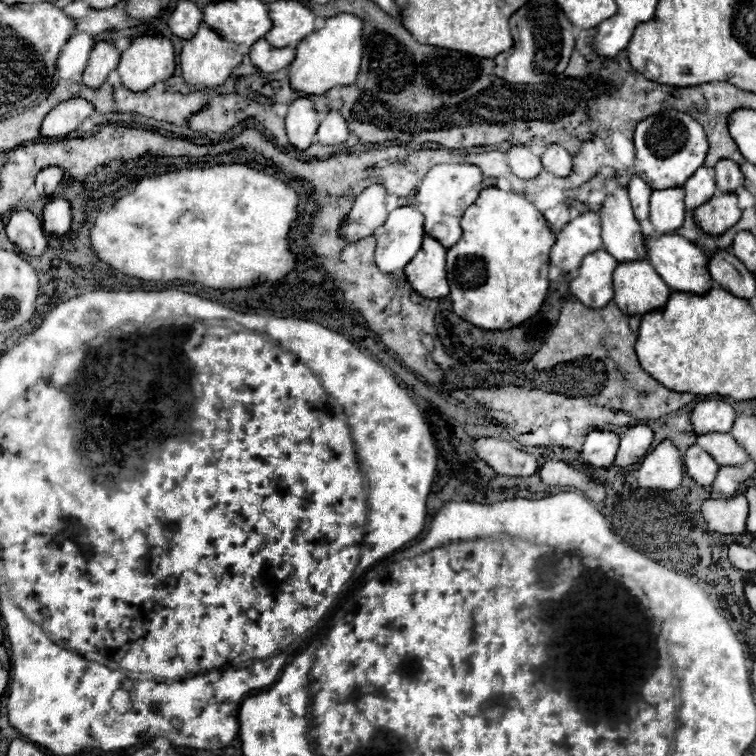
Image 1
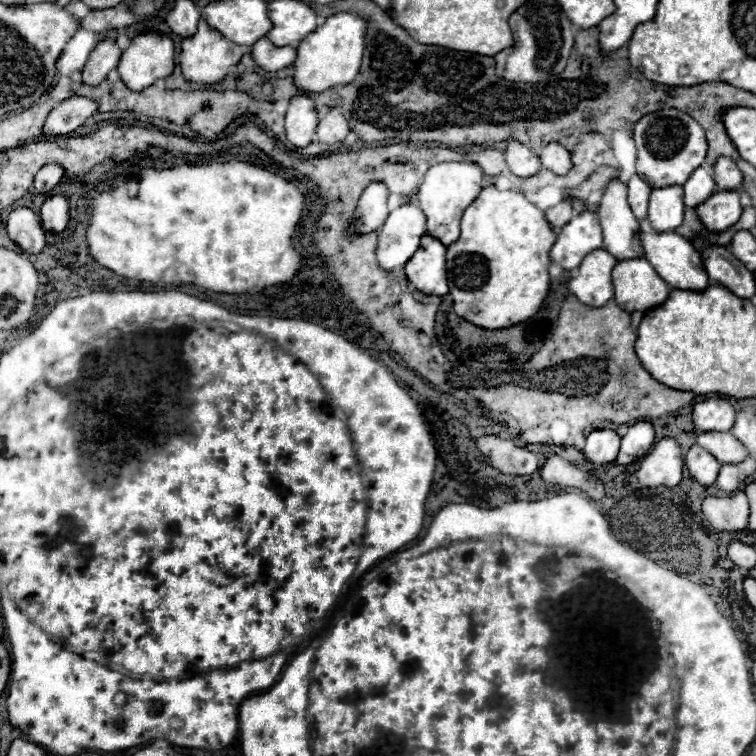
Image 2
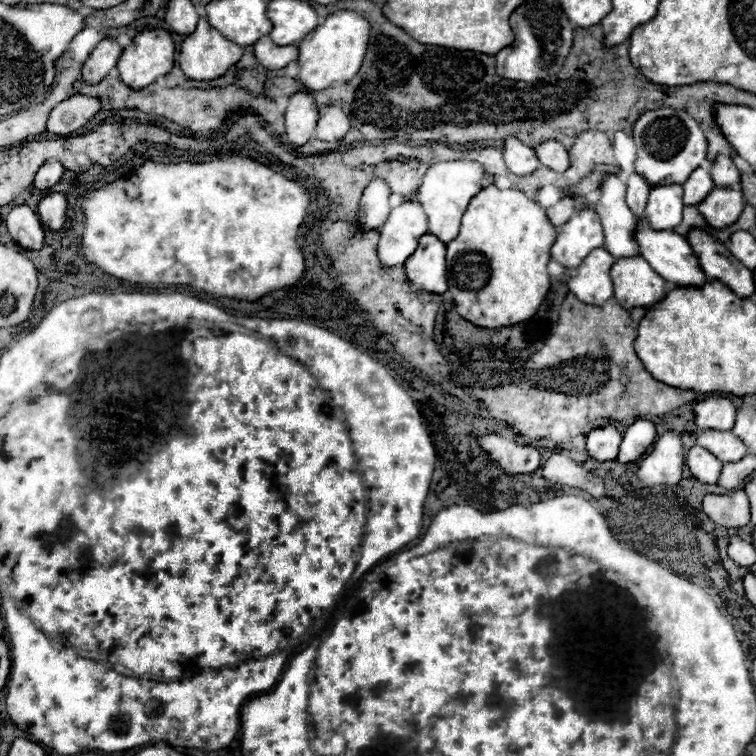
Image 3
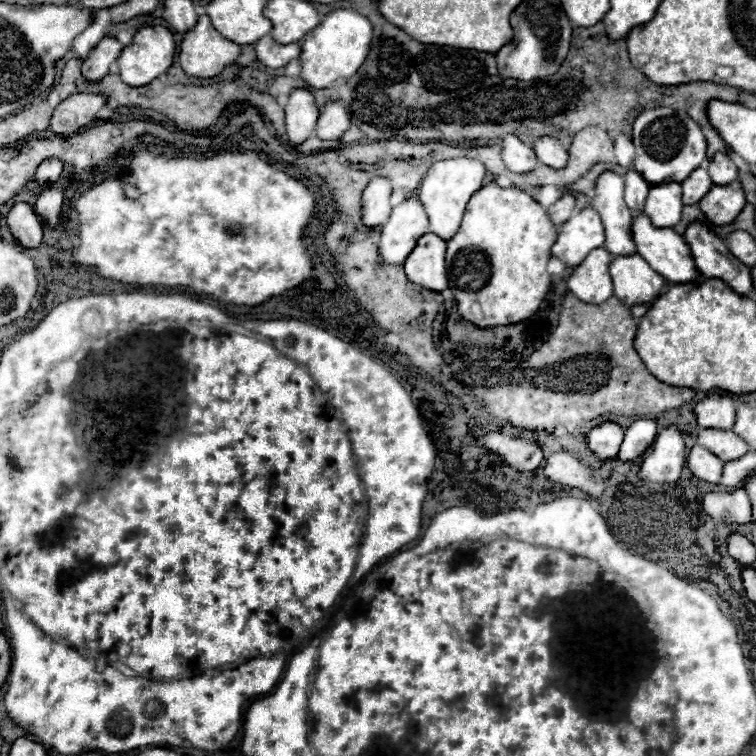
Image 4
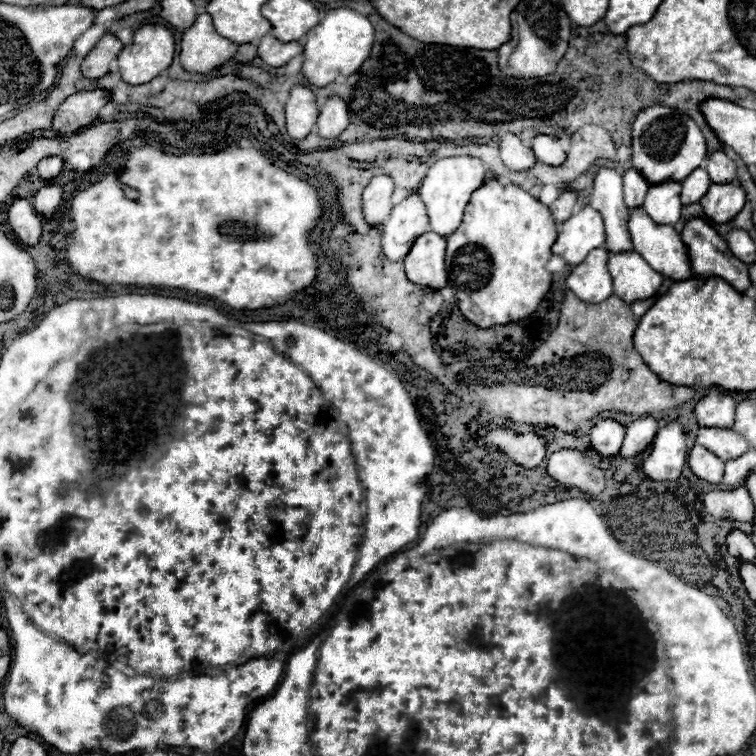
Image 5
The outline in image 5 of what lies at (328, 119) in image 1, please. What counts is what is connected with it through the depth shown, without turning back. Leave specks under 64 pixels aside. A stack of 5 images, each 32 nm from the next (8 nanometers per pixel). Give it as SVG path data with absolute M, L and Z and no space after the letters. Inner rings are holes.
M332 96L320 108L320 114L316 120L316 132L320 138L334 140L348 128L348 124L350 120L348 120L348 108L344 100Z

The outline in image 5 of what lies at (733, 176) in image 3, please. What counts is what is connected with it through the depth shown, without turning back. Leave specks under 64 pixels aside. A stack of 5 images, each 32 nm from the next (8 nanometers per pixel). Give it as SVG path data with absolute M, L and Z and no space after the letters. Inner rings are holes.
M722 150L714 152L710 158L708 158L708 176L712 182L718 182L718 184L730 184L736 180L736 164L732 158L728 158Z

